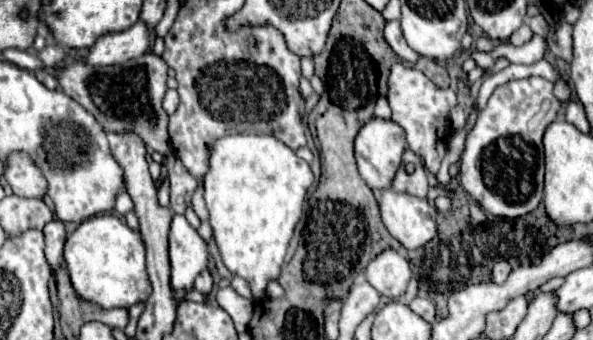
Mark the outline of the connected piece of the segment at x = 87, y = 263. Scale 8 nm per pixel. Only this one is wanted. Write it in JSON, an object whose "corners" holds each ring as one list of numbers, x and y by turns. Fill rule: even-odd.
{"corners":[[114,214,90,218,66,238,64,266,76,296,94,302,104,310,130,308,138,302,146,302,152,292,144,262,144,242,140,234,132,232]]}

